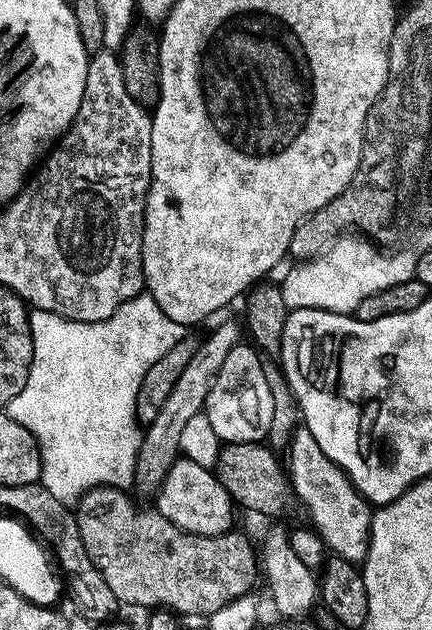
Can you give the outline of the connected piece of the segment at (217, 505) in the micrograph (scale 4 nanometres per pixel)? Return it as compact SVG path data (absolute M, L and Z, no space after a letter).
M179 457L172 465L168 477L162 483L162 489L156 496L157 514L167 519L172 525L197 535L224 535L228 530L226 524L226 503L228 496L217 474L196 461Z

